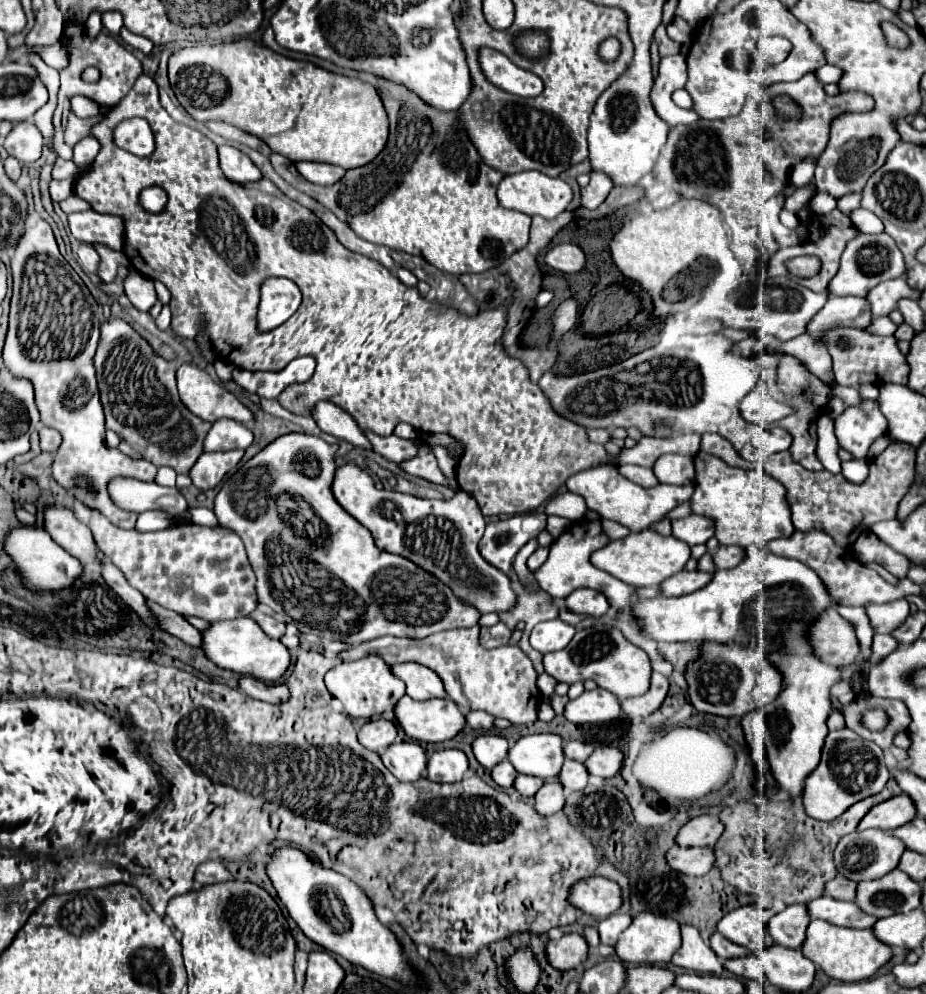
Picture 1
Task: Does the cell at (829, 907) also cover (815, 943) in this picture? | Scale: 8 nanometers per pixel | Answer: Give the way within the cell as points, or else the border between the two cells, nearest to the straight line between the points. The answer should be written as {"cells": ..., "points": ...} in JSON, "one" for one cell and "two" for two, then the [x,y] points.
{"cells":"two","points":[[813,919],[825,920],[826,922],[835,924],[836,926],[843,926],[846,928],[873,929]]}

